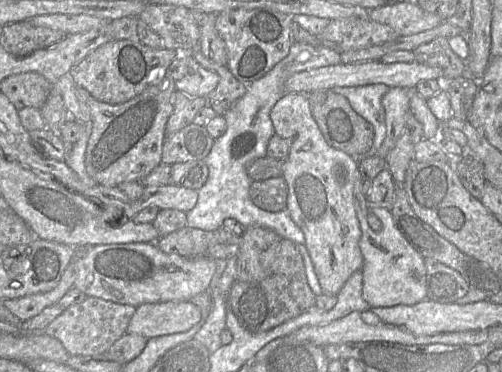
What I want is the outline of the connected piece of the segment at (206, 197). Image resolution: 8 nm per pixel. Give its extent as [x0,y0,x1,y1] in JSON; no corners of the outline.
[186,42,341,244]

